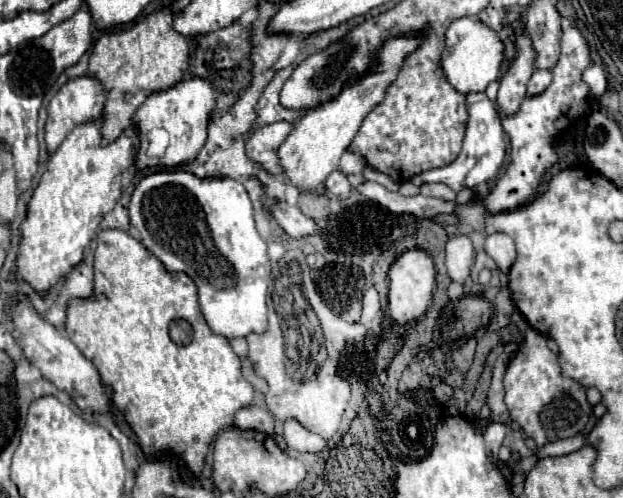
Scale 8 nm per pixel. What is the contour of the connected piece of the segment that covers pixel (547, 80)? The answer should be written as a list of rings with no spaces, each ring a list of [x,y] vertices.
[[[535,70],[529,84],[527,84],[527,94],[529,96],[535,96],[535,94],[541,94],[549,84],[551,84],[551,72],[549,70]]]

